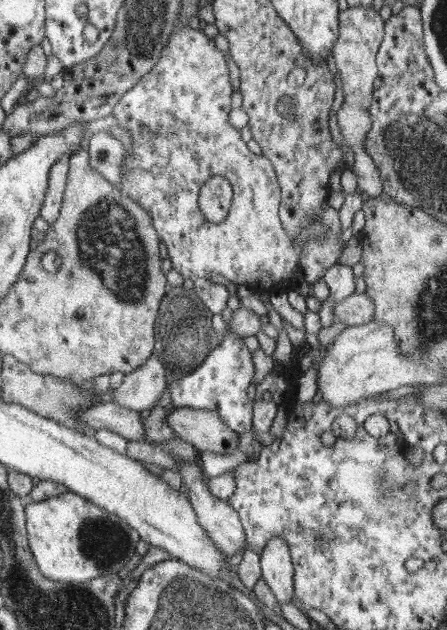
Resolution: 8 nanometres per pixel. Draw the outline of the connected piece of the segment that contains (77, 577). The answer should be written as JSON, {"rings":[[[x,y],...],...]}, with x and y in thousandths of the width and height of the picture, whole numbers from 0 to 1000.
{"rings":[[[154,778],[132,787],[101,790],[96,795],[58,794],[58,840],[65,843],[67,871],[94,911],[119,922],[188,927],[239,911],[260,911],[302,878],[309,841],[293,838],[262,816],[242,814],[204,792],[188,790]]]}

